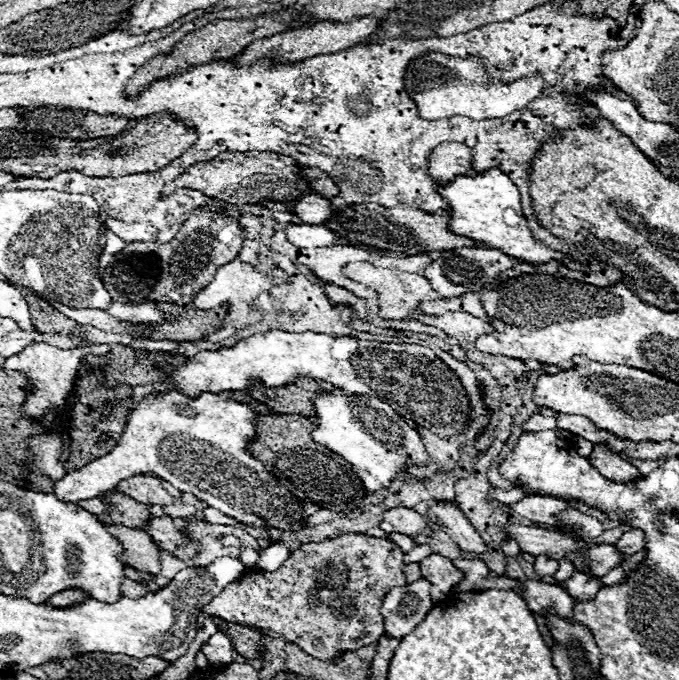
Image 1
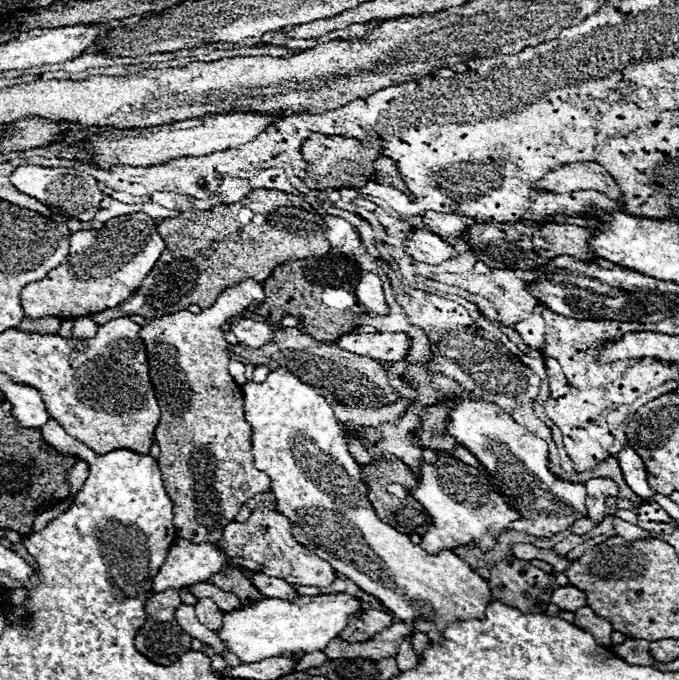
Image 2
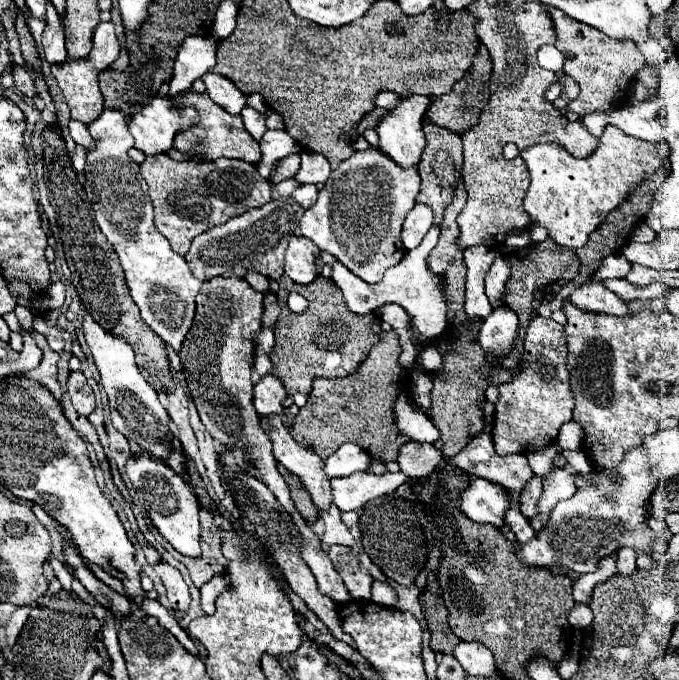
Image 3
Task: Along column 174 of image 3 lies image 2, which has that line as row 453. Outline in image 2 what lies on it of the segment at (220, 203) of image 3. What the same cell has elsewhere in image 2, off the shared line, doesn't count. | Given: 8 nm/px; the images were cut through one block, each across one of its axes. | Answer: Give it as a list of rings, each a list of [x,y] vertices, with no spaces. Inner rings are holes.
[[[244,280],[238,286],[228,288],[214,302],[212,308],[192,314],[188,310],[180,310],[170,316],[152,318],[142,326],[140,338],[146,344],[150,358],[150,374],[156,390],[156,400],[160,406],[160,424],[156,428],[156,442],[160,446],[160,476],[168,496],[174,502],[174,524],[178,528],[178,536],[184,536],[192,544],[202,542],[218,542],[224,534],[226,524],[234,522],[234,516],[240,508],[254,498],[256,494],[270,492],[270,478],[254,468],[252,458],[252,426],[244,420],[244,398],[242,388],[234,382],[228,372],[230,348],[232,344],[224,338],[222,324],[244,310],[252,300],[264,300],[264,288],[260,282]]]

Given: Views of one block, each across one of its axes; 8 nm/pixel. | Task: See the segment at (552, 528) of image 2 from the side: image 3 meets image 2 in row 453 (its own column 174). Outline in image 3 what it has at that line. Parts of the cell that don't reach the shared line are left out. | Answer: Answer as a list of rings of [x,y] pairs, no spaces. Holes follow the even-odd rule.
[[[146,452],[130,456],[126,462],[126,474],[134,484],[138,502],[146,508],[152,524],[180,554],[200,556],[200,520],[198,520],[198,498],[194,496],[188,482],[180,478],[164,460],[156,460]]]

